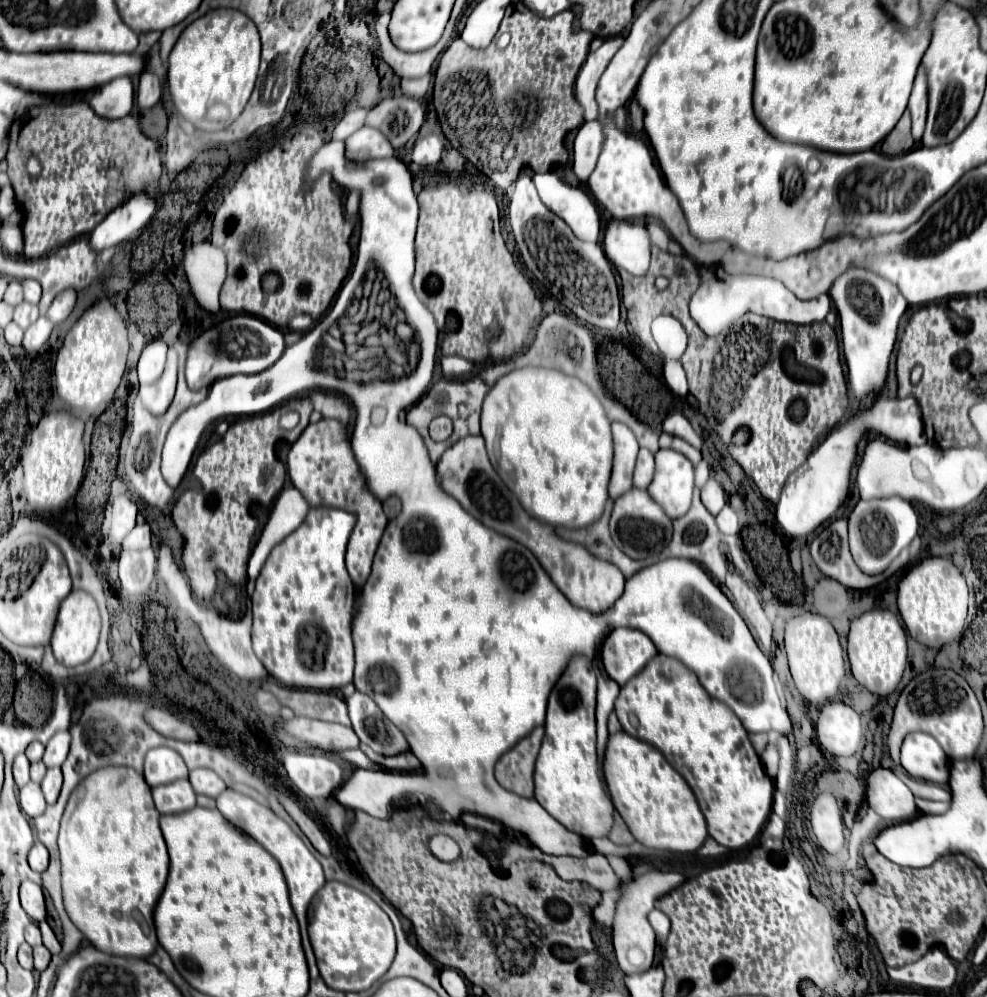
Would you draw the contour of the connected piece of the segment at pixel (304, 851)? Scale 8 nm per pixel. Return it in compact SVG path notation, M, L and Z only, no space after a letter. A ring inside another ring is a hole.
M225 790L219 798L217 798L217 808L219 812L233 824L237 826L239 830L243 830L245 834L249 834L251 838L255 838L283 868L283 874L285 874L285 880L287 880L287 886L289 886L289 896L291 896L291 906L293 906L293 912L297 914L299 918L299 924L301 924L301 930L303 930L303 942L305 942L305 956L307 956L307 964L309 964L309 976L315 980L319 978L319 970L315 966L315 956L311 952L311 946L309 946L309 940L305 936L305 928L307 928L307 906L311 902L311 898L315 896L315 892L325 884L325 876L323 876L323 868L319 864L319 860L311 854L311 850L305 846L305 842L289 828L287 822L283 822L281 818L277 818L267 806L255 802L253 798L245 796L245 794L239 794L235 790Z

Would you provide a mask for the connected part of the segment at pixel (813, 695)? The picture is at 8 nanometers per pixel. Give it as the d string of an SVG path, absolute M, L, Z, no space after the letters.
M805 612L805 614L791 618L785 626L785 652L787 652L787 660L789 660L795 686L807 702L825 704L837 694L839 684L845 676L843 648L839 644L839 636L835 628L825 616Z

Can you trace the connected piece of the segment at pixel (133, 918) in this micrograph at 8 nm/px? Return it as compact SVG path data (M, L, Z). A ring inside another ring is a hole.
M127 766L91 772L67 802L59 830L65 910L85 938L107 954L147 958L155 952L153 908L169 872L159 816L145 778Z

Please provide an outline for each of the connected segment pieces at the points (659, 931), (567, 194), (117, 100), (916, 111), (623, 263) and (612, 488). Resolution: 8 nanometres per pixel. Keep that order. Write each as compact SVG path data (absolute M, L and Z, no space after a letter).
M651 910L649 912L649 922L655 928L657 942L665 942L669 936L669 918L661 910Z
M551 172L535 174L533 182L543 204L559 214L579 240L597 242L601 238L601 218L595 202L585 190L565 184Z
M115 78L113 82L103 84L101 88L93 90L87 98L87 104L107 120L125 118L133 108L133 84L131 78Z
M919 68L915 78L915 86L909 100L909 112L913 118L913 138L919 142L925 130L925 118L927 118L927 78L923 68Z
M625 220L609 222L603 248L613 266L623 268L633 276L647 274L651 240L643 224L625 222Z
M613 422L611 430L613 430L615 456L613 456L613 472L609 482L609 496L615 500L617 496L633 488L633 468L635 468L639 446L635 434L625 424Z

